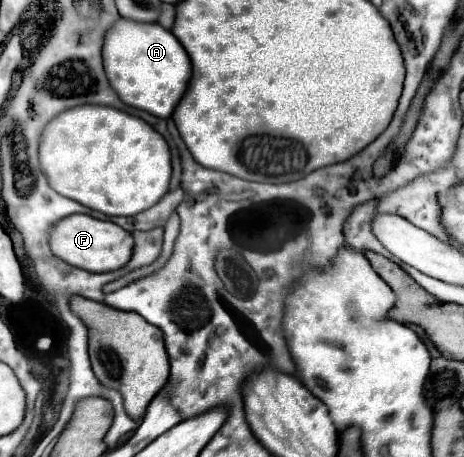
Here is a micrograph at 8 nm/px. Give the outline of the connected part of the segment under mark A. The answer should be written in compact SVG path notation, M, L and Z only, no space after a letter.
M118 19L106 33L102 57L104 71L110 77L110 85L114 85L118 97L126 105L148 111L160 119L168 119L174 113L178 99L184 97L190 85L192 65L188 53L182 49L178 39L158 23L146 25Z

